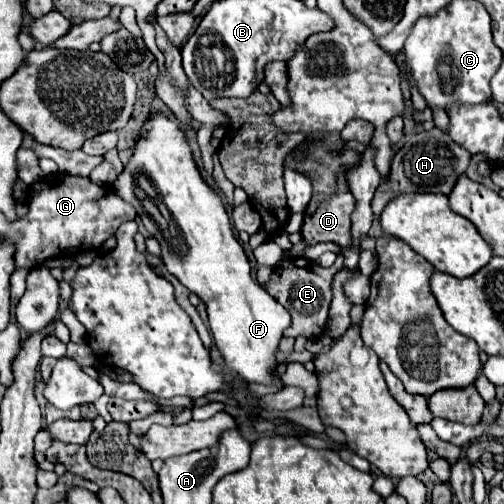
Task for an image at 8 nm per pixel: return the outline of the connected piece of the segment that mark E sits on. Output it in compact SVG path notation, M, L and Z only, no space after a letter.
M294 258L284 262L280 268L274 270L266 292L276 298L292 316L292 324L284 330L284 336L306 336L316 338L324 332L328 320L328 308L332 302L332 278L336 272L342 270L342 260L336 260L332 268L322 268L320 264L304 258Z

